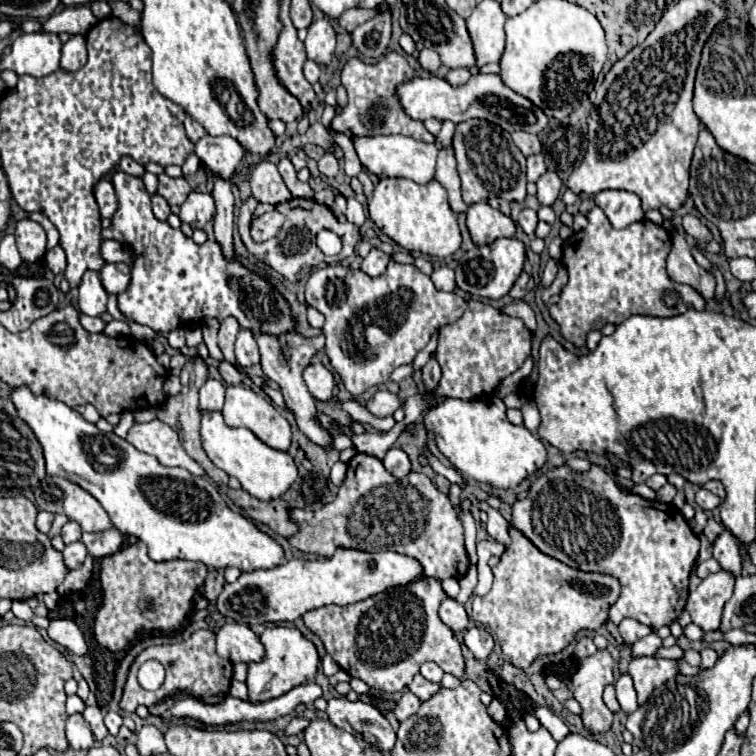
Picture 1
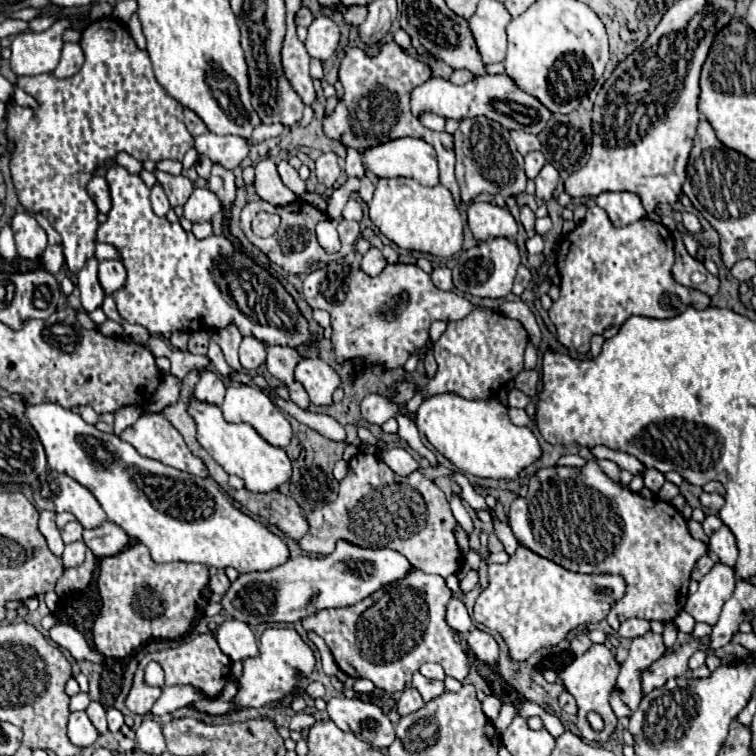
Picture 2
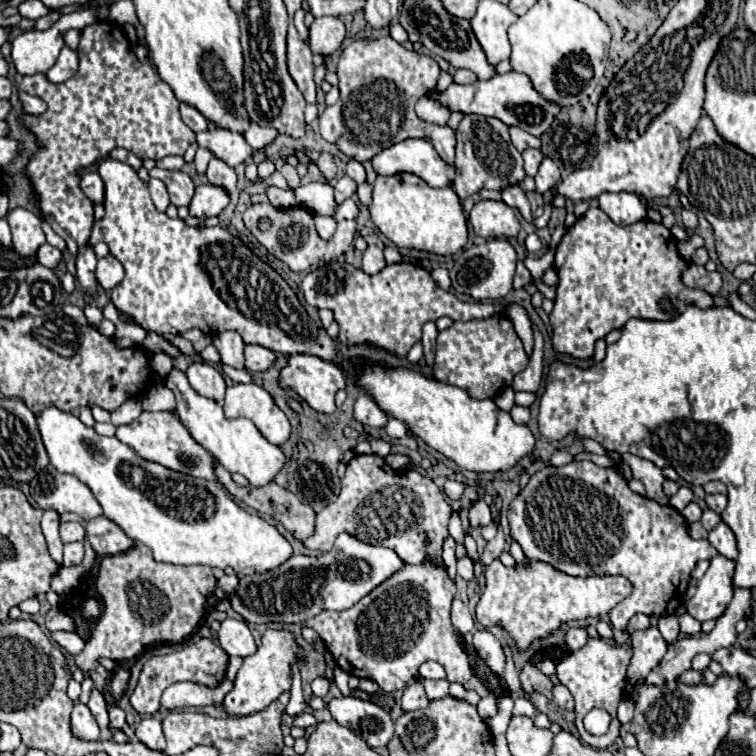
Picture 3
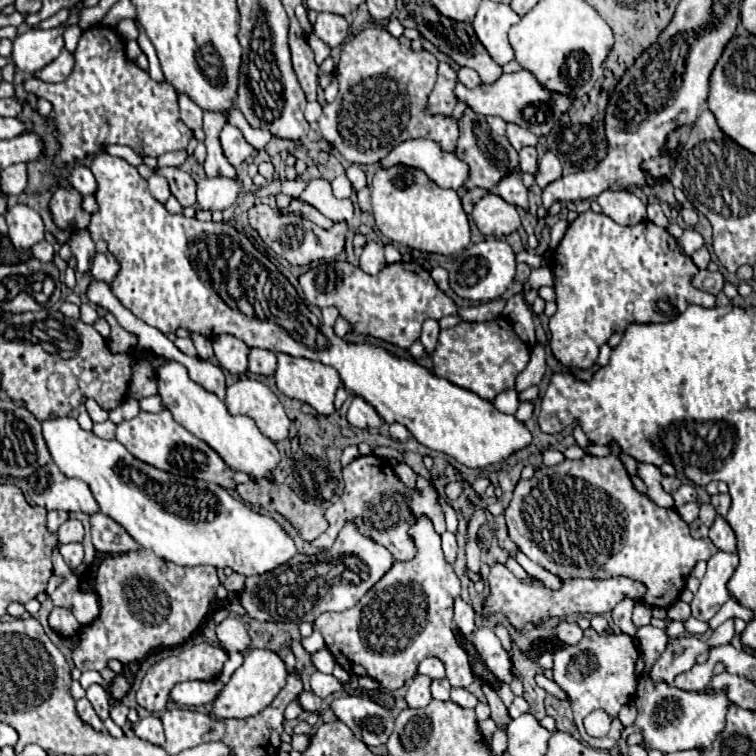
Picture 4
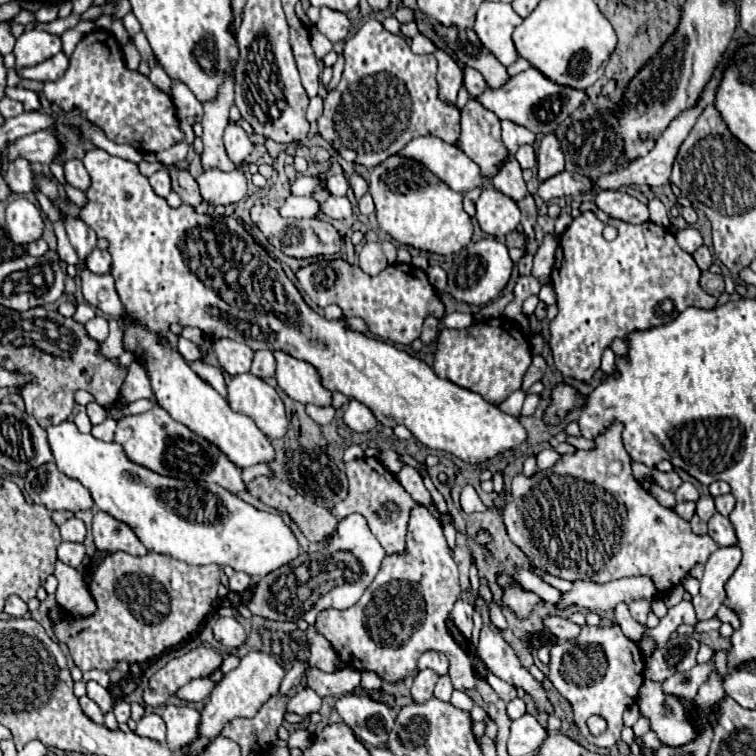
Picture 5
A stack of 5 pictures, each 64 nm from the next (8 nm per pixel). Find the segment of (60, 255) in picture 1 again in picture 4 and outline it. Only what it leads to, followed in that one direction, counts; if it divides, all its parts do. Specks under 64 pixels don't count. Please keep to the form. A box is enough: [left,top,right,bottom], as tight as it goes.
[32,240,54,262]

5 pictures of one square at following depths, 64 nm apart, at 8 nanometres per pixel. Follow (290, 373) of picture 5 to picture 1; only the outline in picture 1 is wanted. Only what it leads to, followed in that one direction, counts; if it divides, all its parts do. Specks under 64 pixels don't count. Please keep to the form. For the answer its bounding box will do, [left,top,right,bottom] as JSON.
[304,364,336,400]

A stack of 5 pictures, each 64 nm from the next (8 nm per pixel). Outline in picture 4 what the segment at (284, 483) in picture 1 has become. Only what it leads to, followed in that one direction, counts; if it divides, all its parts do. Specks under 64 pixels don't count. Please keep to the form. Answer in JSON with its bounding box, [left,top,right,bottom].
[156,360,280,480]

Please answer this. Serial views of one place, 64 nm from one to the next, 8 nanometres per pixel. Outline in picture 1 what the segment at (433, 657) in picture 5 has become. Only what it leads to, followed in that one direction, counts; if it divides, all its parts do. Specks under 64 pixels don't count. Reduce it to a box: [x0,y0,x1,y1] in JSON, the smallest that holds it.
[420,662,444,682]

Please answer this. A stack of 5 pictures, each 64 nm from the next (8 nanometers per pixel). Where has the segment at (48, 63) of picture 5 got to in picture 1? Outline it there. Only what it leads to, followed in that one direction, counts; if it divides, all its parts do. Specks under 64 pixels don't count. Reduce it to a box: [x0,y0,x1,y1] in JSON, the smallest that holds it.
[60,34,86,72]

